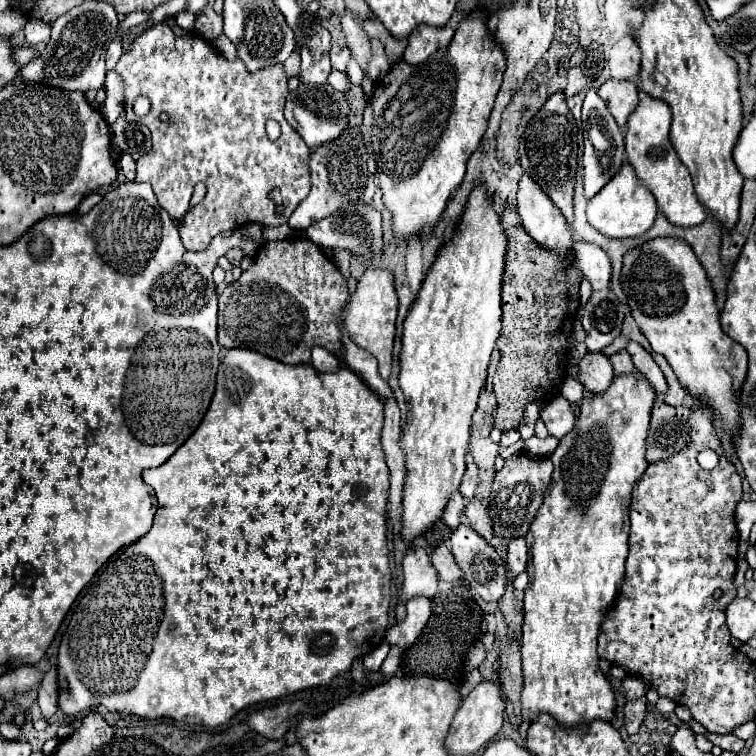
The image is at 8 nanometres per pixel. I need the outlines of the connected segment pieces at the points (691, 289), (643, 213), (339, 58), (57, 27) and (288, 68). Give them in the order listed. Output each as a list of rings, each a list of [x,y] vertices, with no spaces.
[[[657,237],[651,239],[639,247],[629,249],[623,255],[623,269],[621,269],[621,287],[627,295],[627,303],[631,307],[631,315],[635,323],[639,325],[641,333],[649,339],[655,353],[663,355],[675,375],[679,377],[681,385],[695,397],[703,399],[721,415],[723,431],[733,437],[737,433],[739,423],[739,407],[735,407],[735,397],[739,393],[739,387],[743,385],[745,371],[747,371],[747,351],[731,341],[719,325],[719,309],[715,305],[713,287],[705,275],[705,269],[701,267],[699,259],[695,259],[695,253],[691,247],[677,237]]]
[[[625,161],[617,175],[587,203],[587,221],[607,237],[639,237],[645,233],[657,215],[657,205],[651,191],[637,179],[633,167]]]
[[[333,45],[333,49],[331,49],[331,65],[333,65],[333,69],[345,71],[349,59],[351,59],[351,51],[347,51],[345,45]]]
[[[87,1],[61,15],[51,25],[51,39],[47,47],[27,65],[23,65],[15,81],[41,83],[47,87],[59,87],[65,91],[89,91],[101,89],[105,81],[105,51],[115,39],[117,13],[109,3]]]
[[[295,49],[295,51],[291,53],[291,57],[285,61],[285,73],[287,73],[289,77],[297,77],[297,75],[299,75],[299,65],[301,65],[301,57],[299,57],[299,51]]]

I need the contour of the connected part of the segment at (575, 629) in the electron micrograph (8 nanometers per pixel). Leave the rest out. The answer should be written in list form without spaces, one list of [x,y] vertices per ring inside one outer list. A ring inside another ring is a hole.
[[[635,371],[633,375],[615,375],[615,381],[597,395],[589,395],[583,397],[579,403],[579,417],[575,419],[575,427],[571,429],[571,433],[567,433],[557,449],[551,455],[551,461],[555,465],[553,471],[553,479],[549,489],[543,495],[543,505],[539,507],[535,521],[531,523],[531,529],[527,533],[527,547],[531,551],[531,559],[529,559],[529,567],[527,573],[531,575],[531,583],[525,589],[525,621],[523,621],[523,637],[521,637],[521,655],[523,655],[523,693],[521,693],[521,705],[523,705],[523,717],[533,721],[537,719],[539,713],[547,711],[549,715],[553,715],[555,719],[559,719],[561,725],[569,727],[569,725],[583,725],[583,723],[591,723],[595,719],[603,719],[603,721],[611,721],[613,719],[613,711],[615,711],[615,695],[613,689],[607,681],[607,677],[599,671],[599,655],[597,655],[597,635],[599,635],[599,623],[603,621],[603,615],[607,611],[607,607],[613,603],[617,591],[619,591],[619,583],[623,583],[623,575],[625,575],[625,559],[627,559],[627,537],[629,537],[629,505],[631,505],[631,491],[635,481],[639,479],[639,475],[643,475],[645,467],[647,467],[647,459],[645,459],[645,451],[647,451],[647,431],[649,431],[649,419],[651,419],[651,409],[655,399],[659,397],[659,393],[655,391],[655,387],[639,373]]]

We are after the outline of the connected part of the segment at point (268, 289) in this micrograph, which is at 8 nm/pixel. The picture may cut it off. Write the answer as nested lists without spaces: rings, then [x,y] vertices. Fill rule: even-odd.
[[[283,239],[265,243],[255,257],[251,269],[229,283],[219,295],[219,345],[225,349],[241,347],[273,357],[289,365],[311,363],[311,349],[323,347],[331,353],[341,349],[339,313],[347,301],[347,281],[335,263],[309,239]]]

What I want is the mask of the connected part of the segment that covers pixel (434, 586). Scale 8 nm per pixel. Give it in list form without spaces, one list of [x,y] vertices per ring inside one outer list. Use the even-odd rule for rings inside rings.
[[[419,545],[409,547],[405,561],[403,561],[403,571],[407,577],[407,583],[403,585],[403,599],[411,599],[411,595],[426,595],[433,597],[439,589],[439,575],[437,569],[433,567],[427,551]]]

